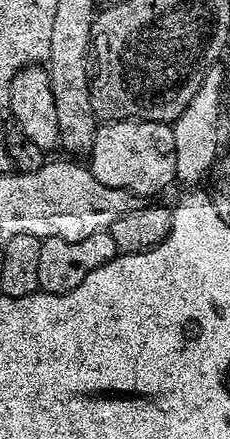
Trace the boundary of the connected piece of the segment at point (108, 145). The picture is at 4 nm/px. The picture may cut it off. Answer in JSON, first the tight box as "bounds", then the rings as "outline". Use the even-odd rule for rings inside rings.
{"bounds":[90,119,176,197],"outline":[[[117,119],[104,121],[96,128],[90,152],[90,170],[102,185],[126,189],[134,195],[147,197],[167,189],[176,179],[174,133],[167,123],[145,119]]]}

